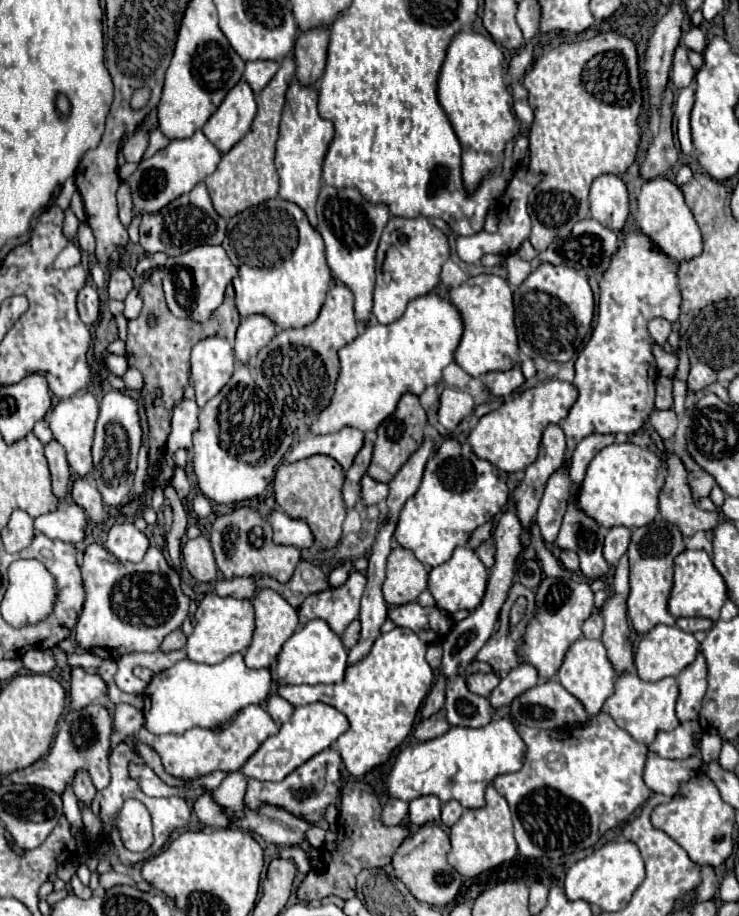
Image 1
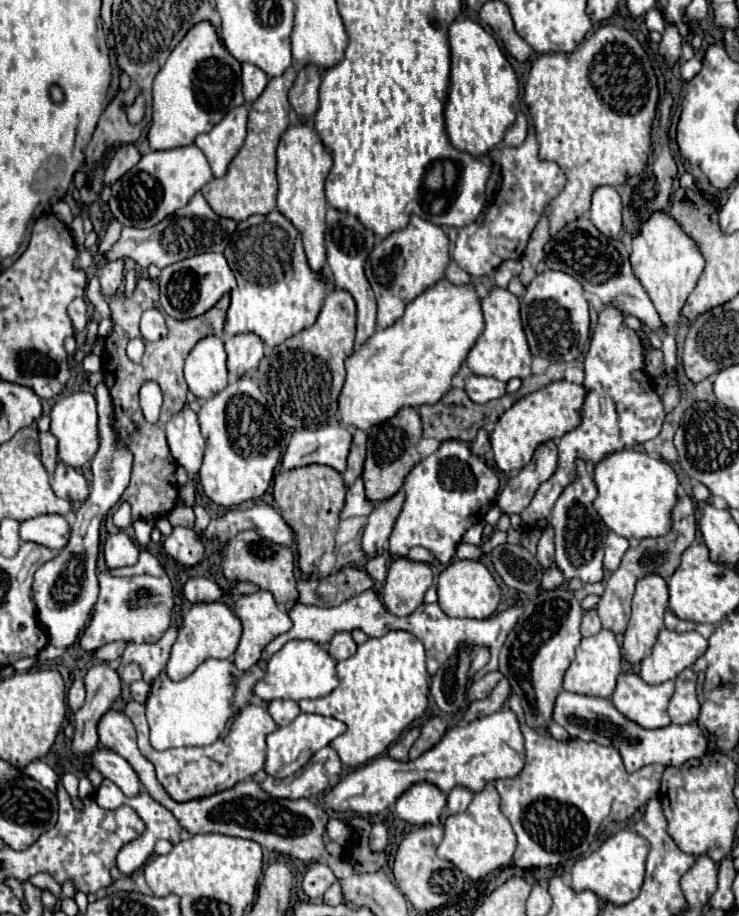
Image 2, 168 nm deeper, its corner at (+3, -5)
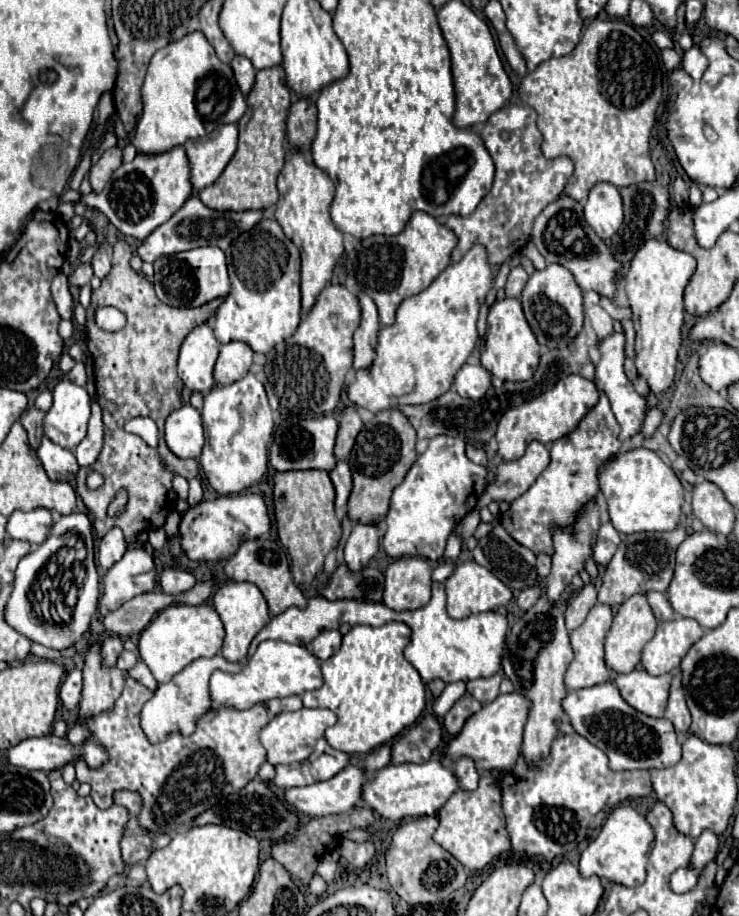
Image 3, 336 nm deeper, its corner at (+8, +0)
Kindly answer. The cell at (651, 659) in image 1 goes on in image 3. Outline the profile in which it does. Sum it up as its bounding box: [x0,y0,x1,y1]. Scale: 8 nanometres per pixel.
[642,618,702,676]

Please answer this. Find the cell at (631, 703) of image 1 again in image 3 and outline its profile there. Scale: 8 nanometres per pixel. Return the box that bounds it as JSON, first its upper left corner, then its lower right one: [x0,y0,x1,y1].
[616,670,672,718]

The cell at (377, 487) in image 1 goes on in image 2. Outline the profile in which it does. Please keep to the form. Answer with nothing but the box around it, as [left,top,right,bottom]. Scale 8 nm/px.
[341,479,375,519]

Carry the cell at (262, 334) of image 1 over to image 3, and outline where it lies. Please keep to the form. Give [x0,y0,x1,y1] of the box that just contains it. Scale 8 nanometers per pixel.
[214,342,252,384]

